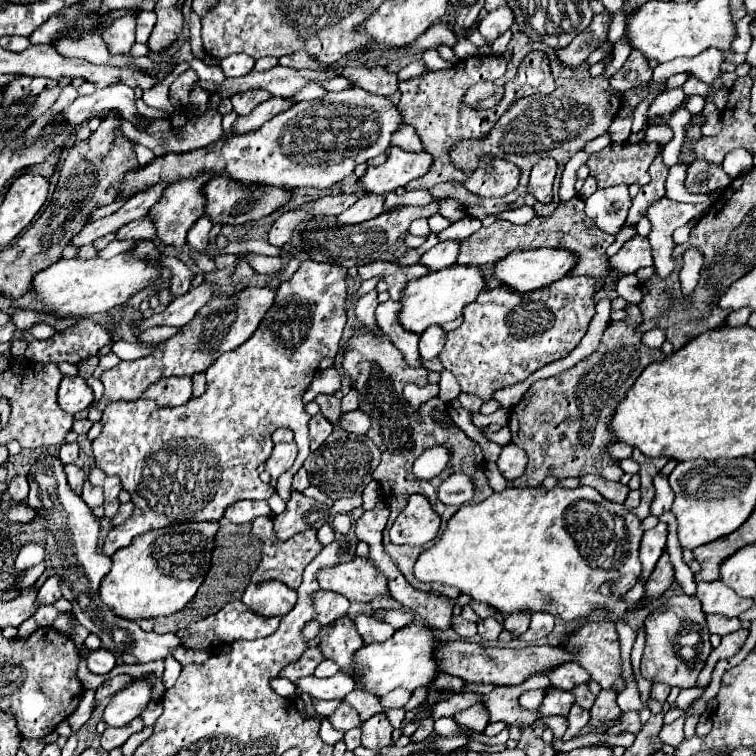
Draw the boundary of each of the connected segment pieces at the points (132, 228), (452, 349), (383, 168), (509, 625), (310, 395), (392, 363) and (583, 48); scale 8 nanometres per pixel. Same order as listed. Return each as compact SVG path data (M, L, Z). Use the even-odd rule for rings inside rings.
M149 217L135 219L117 231L117 239L153 239L153 237L155 237L155 225L153 219Z
M563 277L561 281L555 281L543 289L535 289L531 293L519 293L507 285L487 289L477 297L475 303L463 309L463 323L455 331L447 333L447 341L443 351L439 353L439 359L443 367L457 377L461 391L489 401L493 391L525 381L537 369L563 359L575 349L595 315L595 293L597 289L593 277Z
M391 147L387 161L379 167L367 167L365 175L357 181L357 187L365 193L387 195L397 187L407 185L409 181L423 177L433 163L433 157L427 151L411 153L399 147Z
M511 613L503 621L503 629L513 633L515 637L519 637L519 635L523 635L527 631L529 621L531 621L531 613Z
M329 367L329 369L323 369L323 371L317 371L309 389L305 391L303 395L303 403L309 403L313 401L319 393L335 393L337 389L341 387L341 377L337 373L335 367Z
M353 327L351 339L343 345L343 349L341 349L341 365L345 369L345 375L351 377L353 389L359 391L359 397L361 397L361 407L359 409L365 411L371 417L371 429L369 429L367 437L381 451L381 463L375 469L373 479L379 481L381 491L387 497L385 501L391 507L391 517L389 517L387 529L393 525L397 515L405 509L407 499L413 493L421 493L429 501L439 503L437 501L437 489L439 489L441 481L445 479L445 475L449 475L449 473L463 471L463 473L467 473L473 479L473 483L477 487L477 493L475 493L473 501L483 501L483 499L487 499L493 493L493 489L487 483L487 477L483 473L479 475L479 469L483 467L481 447L475 441L471 441L457 425L439 427L431 419L431 411L433 409L437 409L437 407L439 409L447 409L447 405L439 397L434 397L423 405L423 417L421 417L421 421L417 421L415 411L403 399L403 385L405 383L415 383L415 385L427 385L429 383L427 381L429 371L425 367L417 367L417 369L409 367L405 363L405 359L403 359L403 353L389 341L387 335L371 333L371 331L361 329L361 327ZM435 445L449 447L449 451L451 451L451 459L449 459L445 471L439 477L433 477L433 481L419 481L419 479L415 479L415 475L411 471L415 459L423 451L427 451L427 449L431 449Z
M607 11L601 15L595 15L591 25L581 35L577 35L567 47L555 49L561 65L573 69L573 67L579 67L581 63L585 63L585 59L607 39L609 21L611 21L611 17Z

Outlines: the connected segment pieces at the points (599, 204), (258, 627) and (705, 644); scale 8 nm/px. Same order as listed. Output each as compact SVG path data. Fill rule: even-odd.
M615 185L607 189L597 189L587 201L585 201L585 213L593 219L593 223L609 233L617 235L619 229L625 225L629 207L631 207L629 187L627 185Z
M231 601L219 613L215 613L207 619L201 619L187 629L177 631L177 635L183 643L183 647L187 647L187 649L211 649L211 647L221 647L225 643L231 645L237 639L259 639L259 637L273 635L277 631L279 623L281 623L281 617L261 617L261 615L253 613L247 605L243 605L243 601Z
M675 595L645 621L645 651L641 659L641 675L653 683L687 689L697 687L697 677L711 653L709 629L705 613L697 597Z

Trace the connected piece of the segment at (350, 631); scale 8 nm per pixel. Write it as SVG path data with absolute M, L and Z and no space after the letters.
M341 617L329 627L323 627L321 633L321 645L319 649L327 659L333 659L339 669L353 677L355 673L355 653L363 647L363 639L359 637L355 623L349 617Z

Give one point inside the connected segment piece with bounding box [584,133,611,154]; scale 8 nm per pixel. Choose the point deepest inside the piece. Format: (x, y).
(602, 141)

